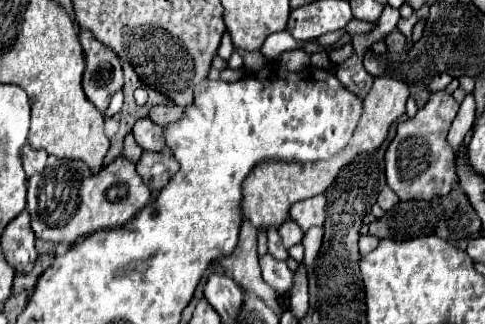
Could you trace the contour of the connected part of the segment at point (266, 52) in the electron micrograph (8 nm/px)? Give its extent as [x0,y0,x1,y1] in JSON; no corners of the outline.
[260,31,308,60]

